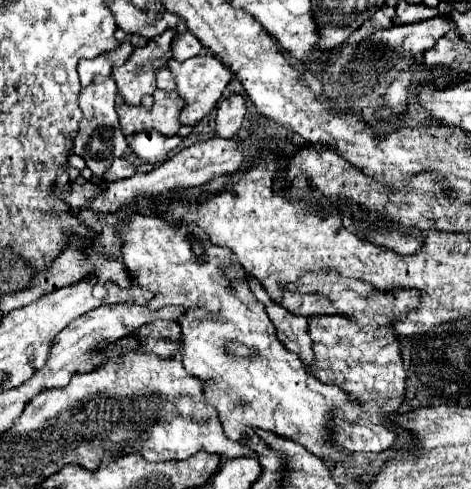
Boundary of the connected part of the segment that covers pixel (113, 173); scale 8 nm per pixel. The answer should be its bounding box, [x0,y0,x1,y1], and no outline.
[105,159,135,181]

